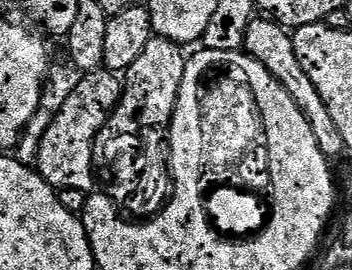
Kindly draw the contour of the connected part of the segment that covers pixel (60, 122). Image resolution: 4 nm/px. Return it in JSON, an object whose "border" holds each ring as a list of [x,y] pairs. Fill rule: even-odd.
{"border":[[[106,68],[93,70],[82,75],[83,78],[71,90],[71,95],[54,111],[49,128],[41,140],[37,169],[49,185],[60,190],[82,190],[91,192],[96,189],[97,175],[93,148],[95,138],[107,123],[107,116],[114,110],[123,94],[123,83],[118,73]]]}

